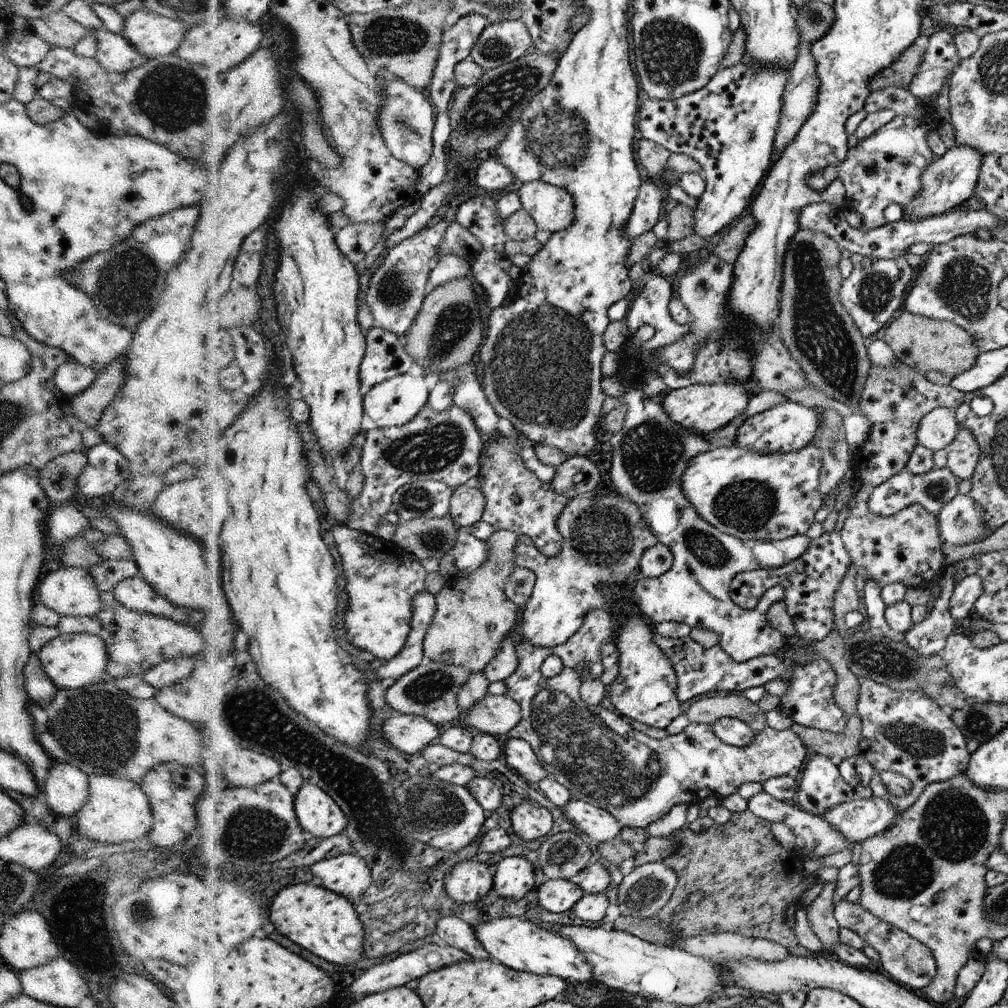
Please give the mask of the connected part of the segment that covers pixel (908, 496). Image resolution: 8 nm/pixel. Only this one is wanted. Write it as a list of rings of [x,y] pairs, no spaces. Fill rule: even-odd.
[[[947,466],[939,469],[933,468],[928,472],[917,475],[904,468],[898,475],[894,475],[882,483],[871,494],[870,508],[872,512],[882,516],[895,515],[903,508],[910,507],[912,503],[921,504],[928,512],[937,515],[942,511],[945,504],[948,504],[958,494],[957,486],[960,482],[958,478]]]

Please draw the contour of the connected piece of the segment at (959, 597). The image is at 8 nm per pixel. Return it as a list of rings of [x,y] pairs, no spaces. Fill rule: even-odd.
[[[976,573],[961,578],[956,585],[954,595],[951,596],[951,615],[960,624],[970,612],[972,607],[984,593],[982,577]]]

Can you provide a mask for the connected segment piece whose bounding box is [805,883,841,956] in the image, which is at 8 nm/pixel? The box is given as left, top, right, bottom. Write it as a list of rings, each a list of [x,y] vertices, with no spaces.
[[[823,883],[822,892],[805,909],[814,934],[823,944],[824,953],[831,956],[831,950],[840,943],[841,927],[835,917],[835,884]]]

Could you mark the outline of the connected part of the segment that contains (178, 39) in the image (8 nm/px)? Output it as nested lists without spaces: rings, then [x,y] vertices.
[[[140,9],[125,19],[119,35],[128,40],[141,55],[154,58],[175,53],[190,28],[192,26],[183,20]]]

